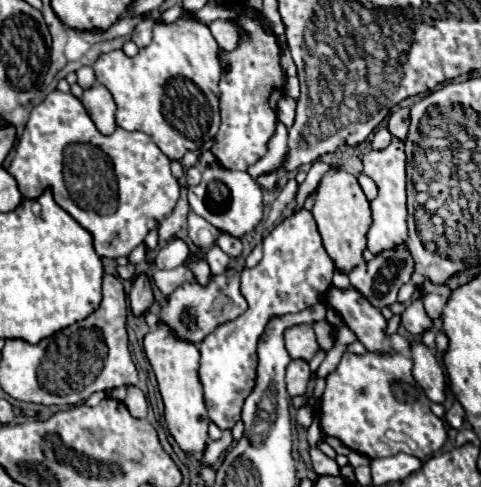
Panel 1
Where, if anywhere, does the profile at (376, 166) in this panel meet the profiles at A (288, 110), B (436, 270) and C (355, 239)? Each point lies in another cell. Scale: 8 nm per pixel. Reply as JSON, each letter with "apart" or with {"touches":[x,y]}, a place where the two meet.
{"A":"apart","B":{"touches":[407,228]},"C":{"touches":[370,226]}}

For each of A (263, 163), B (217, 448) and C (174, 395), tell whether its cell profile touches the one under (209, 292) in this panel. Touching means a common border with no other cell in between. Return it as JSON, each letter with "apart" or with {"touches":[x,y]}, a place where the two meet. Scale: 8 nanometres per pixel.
{"A":"apart","B":"apart","C":{"touches":[175,335]}}

